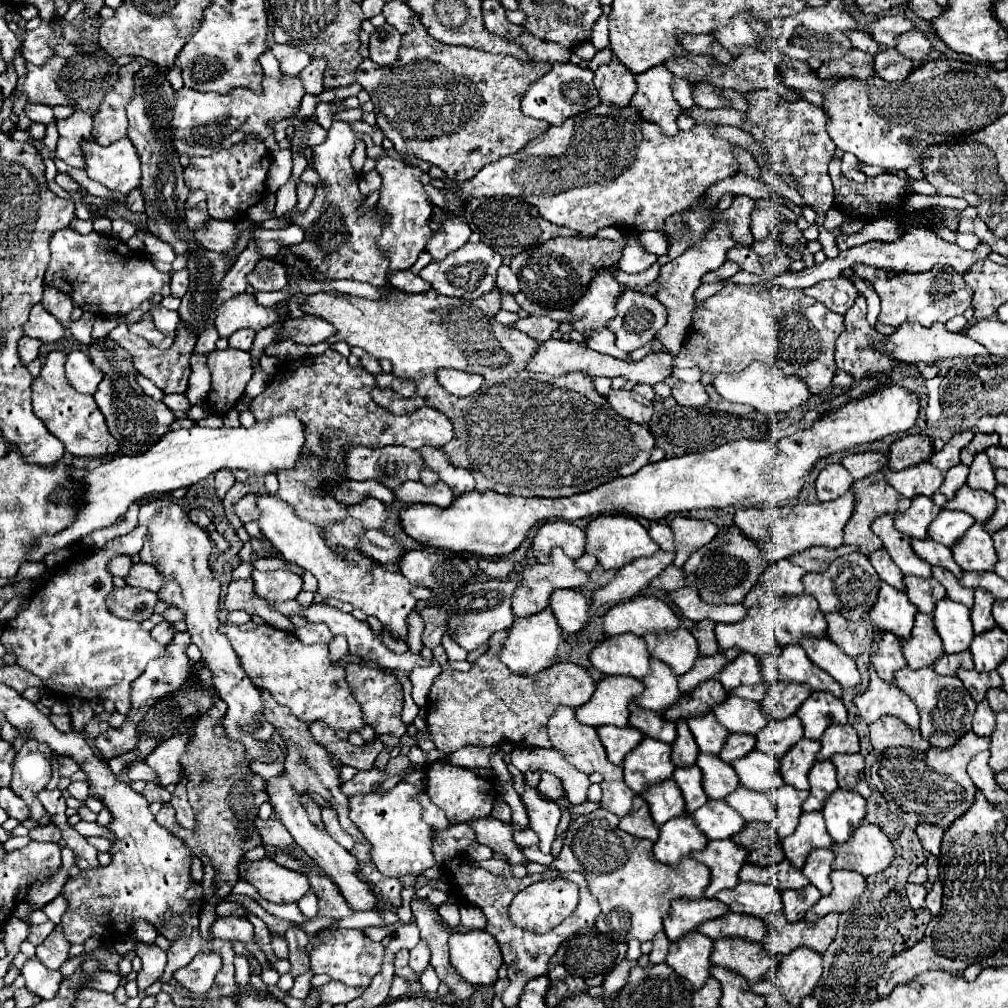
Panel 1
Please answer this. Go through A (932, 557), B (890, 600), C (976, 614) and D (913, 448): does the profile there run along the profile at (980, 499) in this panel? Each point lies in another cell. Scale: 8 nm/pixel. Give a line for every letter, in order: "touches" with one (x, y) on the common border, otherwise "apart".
A: apart
B: apart
C: apart
D: apart

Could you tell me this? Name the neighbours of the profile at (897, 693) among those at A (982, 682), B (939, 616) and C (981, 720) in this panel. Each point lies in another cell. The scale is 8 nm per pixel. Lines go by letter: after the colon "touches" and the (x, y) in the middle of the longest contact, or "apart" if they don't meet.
A: apart
B: apart
C: apart

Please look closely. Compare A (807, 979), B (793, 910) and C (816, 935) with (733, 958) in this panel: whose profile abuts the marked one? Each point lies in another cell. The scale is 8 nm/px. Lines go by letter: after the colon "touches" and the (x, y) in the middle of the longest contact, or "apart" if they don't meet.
A: touches (764, 977)
B: apart
C: touches (767, 949)

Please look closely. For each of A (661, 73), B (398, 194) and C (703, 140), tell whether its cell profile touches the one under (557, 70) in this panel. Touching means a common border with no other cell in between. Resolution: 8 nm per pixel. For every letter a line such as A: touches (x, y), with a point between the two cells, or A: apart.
A: apart
B: apart
C: touches (575, 115)

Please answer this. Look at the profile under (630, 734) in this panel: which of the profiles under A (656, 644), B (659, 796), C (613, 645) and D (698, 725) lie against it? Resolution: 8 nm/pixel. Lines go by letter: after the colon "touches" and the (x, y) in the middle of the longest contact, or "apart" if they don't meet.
A: apart
B: apart
C: apart
D: apart

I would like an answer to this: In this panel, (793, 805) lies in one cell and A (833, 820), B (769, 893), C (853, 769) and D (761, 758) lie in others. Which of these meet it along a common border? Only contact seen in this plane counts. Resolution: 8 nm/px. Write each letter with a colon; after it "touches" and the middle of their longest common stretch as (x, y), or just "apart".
A: apart
B: apart
C: apart
D: touches (774, 787)

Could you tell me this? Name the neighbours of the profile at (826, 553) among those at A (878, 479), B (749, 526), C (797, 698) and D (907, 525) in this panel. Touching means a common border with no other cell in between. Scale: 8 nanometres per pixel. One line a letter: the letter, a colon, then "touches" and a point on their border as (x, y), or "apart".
A: touches (851, 544)
B: touches (814, 545)
C: apart
D: apart

